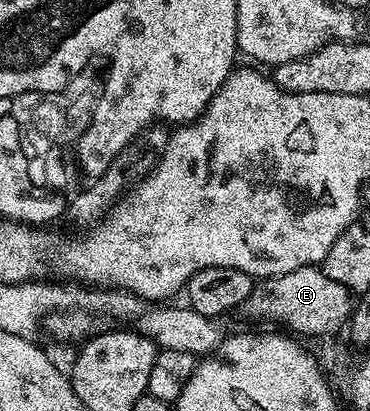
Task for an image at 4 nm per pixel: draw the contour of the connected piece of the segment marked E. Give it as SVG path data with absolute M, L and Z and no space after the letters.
M304 266L256 283L239 310L247 318L279 320L288 331L300 337L327 336L346 325L352 302L352 293L345 285L331 280L320 267Z

